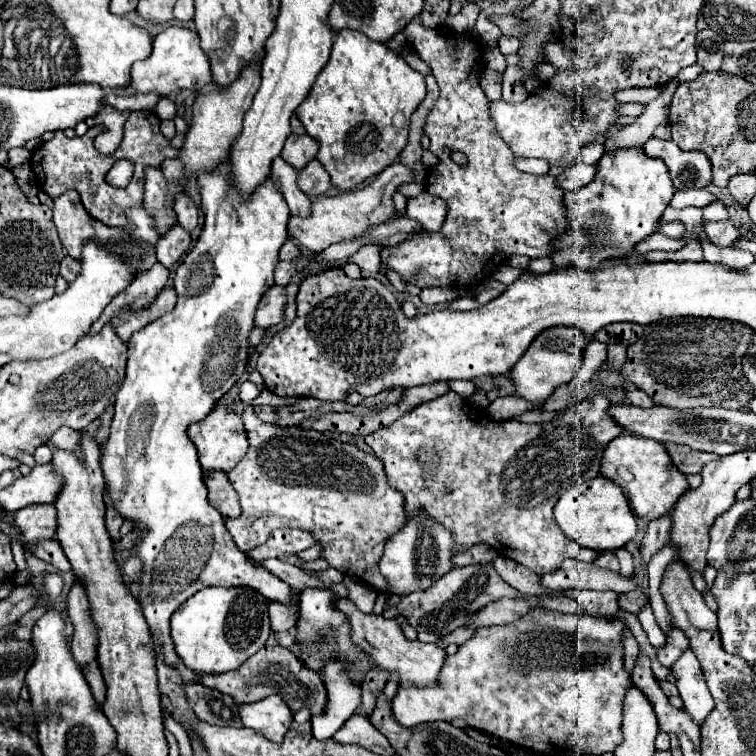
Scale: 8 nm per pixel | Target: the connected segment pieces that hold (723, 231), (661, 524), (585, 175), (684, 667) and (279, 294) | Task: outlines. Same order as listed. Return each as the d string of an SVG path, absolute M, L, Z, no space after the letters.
M703 222L703 232L719 248L731 246L739 238L739 230L731 222Z
M669 514L663 516L661 520L649 522L647 534L645 534L645 538L643 538L643 542L641 542L641 548L639 548L639 556L641 556L641 566L643 566L643 568L647 568L649 560L653 558L653 554L657 554L657 552L667 544L669 526L671 526Z
M581 160L575 162L575 166L571 166L569 170L565 170L557 180L559 180L559 186L563 190L577 190L585 184L589 184L593 178L595 178L595 166L589 166Z
M687 648L683 656L671 666L671 674L677 680L675 684L677 684L679 696L683 698L683 708L691 714L691 718L697 724L703 724L703 720L713 710L713 698L703 680L699 660L691 652L691 648Z
M273 286L267 290L257 306L255 312L255 326L257 328L269 328L275 326L283 320L283 310L285 310L285 288Z

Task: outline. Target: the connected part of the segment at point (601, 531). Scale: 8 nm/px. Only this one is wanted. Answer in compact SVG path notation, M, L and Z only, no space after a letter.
M597 476L595 480L583 482L567 490L555 504L553 514L567 538L597 552L615 552L623 548L629 540L633 540L637 532L635 514L629 506L629 500L611 480L603 480L603 476Z

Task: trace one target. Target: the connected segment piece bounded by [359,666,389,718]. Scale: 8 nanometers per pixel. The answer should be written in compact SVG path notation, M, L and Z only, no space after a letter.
M379 666L373 668L371 674L367 674L365 682L361 684L363 704L361 704L361 708L359 708L359 714L367 716L367 718L371 716L371 712L373 712L373 708L375 708L375 702L377 702L377 694L385 688L387 680L389 680L389 674L387 674L383 668L379 668Z

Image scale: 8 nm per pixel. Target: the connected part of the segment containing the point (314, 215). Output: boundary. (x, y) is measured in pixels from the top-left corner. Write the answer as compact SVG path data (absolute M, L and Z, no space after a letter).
M393 162L391 166L387 166L383 172L379 172L371 184L367 184L365 188L359 190L349 190L349 192L341 192L337 196L319 196L313 200L311 204L311 214L309 216L291 216L287 230L289 230L289 238L297 244L303 246L311 252L321 252L325 250L329 244L341 242L341 240L353 240L359 234L363 234L369 226L373 224L381 224L393 218L393 194L401 184L413 182L415 174L411 168L407 168L401 162Z

